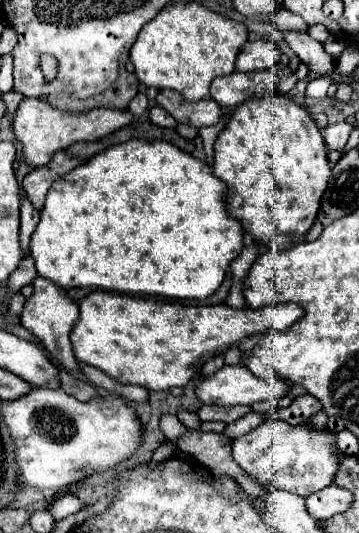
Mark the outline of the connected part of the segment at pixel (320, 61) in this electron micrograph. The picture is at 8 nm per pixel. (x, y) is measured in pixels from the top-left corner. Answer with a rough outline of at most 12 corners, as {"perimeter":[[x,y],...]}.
{"perimeter":[[284,31],[288,47],[324,75],[336,67],[322,43],[308,33]]}

